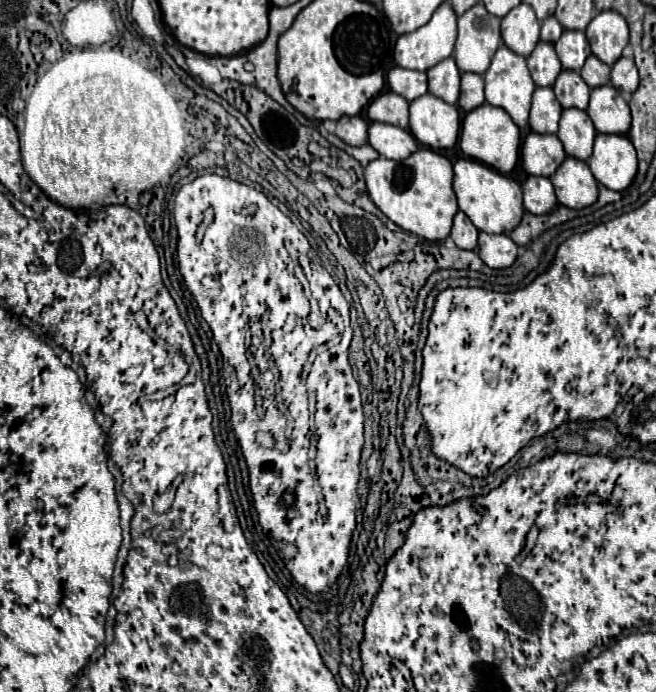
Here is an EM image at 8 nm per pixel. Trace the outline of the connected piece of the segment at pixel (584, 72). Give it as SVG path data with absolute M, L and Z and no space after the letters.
M592 54L592 56L586 58L586 64L582 66L580 76L582 76L582 80L584 80L590 88L596 88L596 86L602 86L602 84L608 84L608 82L610 82L610 66L604 64L602 60L598 60L598 58Z

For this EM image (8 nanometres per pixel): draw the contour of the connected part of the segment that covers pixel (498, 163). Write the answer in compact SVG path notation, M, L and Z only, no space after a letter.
M484 102L484 104L480 104L474 110L470 110L464 116L464 120L462 120L462 132L460 132L460 150L466 156L470 156L474 160L480 160L480 162L484 162L488 166L492 166L498 172L508 174L516 166L516 162L518 162L520 130L512 122L512 118L508 116L506 110Z

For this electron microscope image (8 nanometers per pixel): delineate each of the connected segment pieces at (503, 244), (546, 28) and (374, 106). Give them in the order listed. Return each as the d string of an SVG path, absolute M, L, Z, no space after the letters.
M480 232L478 254L490 268L508 268L516 260L518 246L506 234Z
M550 16L550 18L546 18L546 20L542 22L542 28L540 28L540 40L556 42L556 40L560 38L562 30L564 30L564 28L558 24L558 20L556 20L554 16Z
M384 90L368 104L366 116L372 122L386 122L400 128L408 128L408 102L396 92Z

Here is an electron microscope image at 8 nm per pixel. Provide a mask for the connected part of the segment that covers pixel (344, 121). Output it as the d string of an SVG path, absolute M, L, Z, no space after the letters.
M342 116L336 122L334 134L348 144L362 146L366 144L366 128L368 128L368 122L362 116Z

